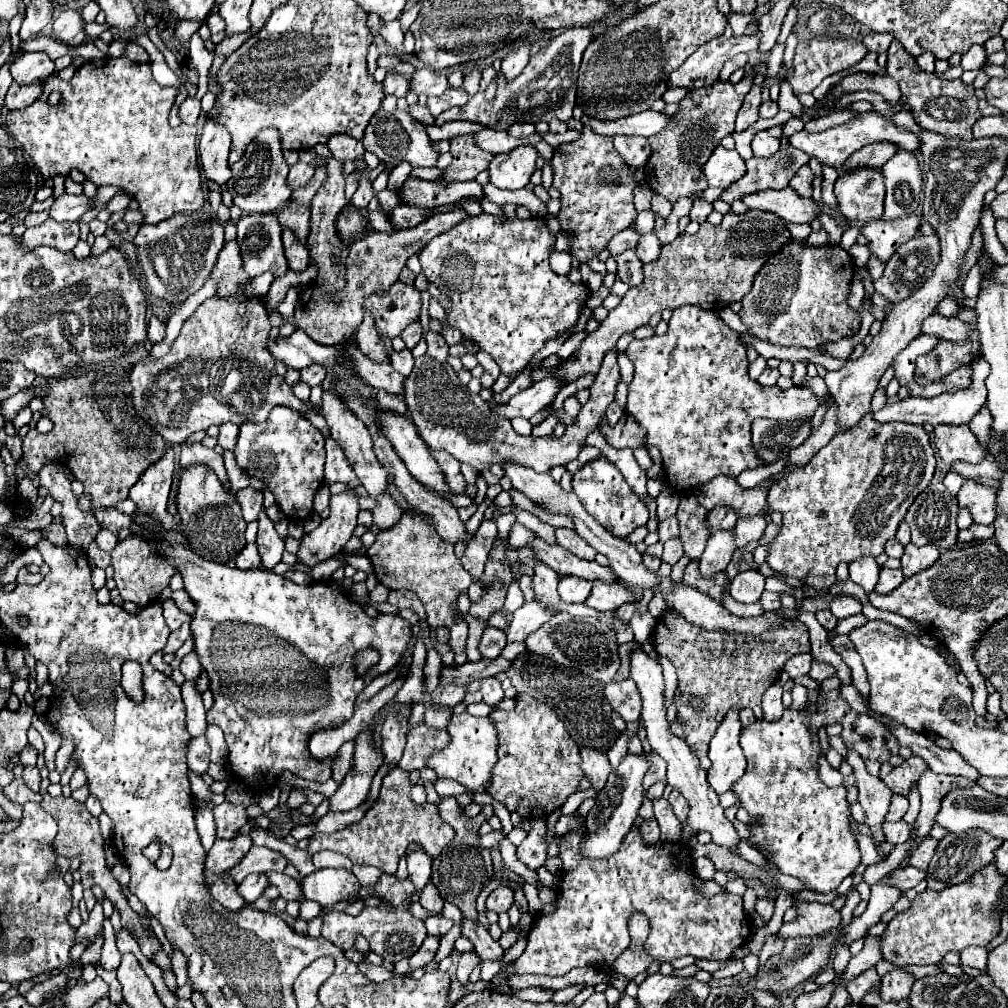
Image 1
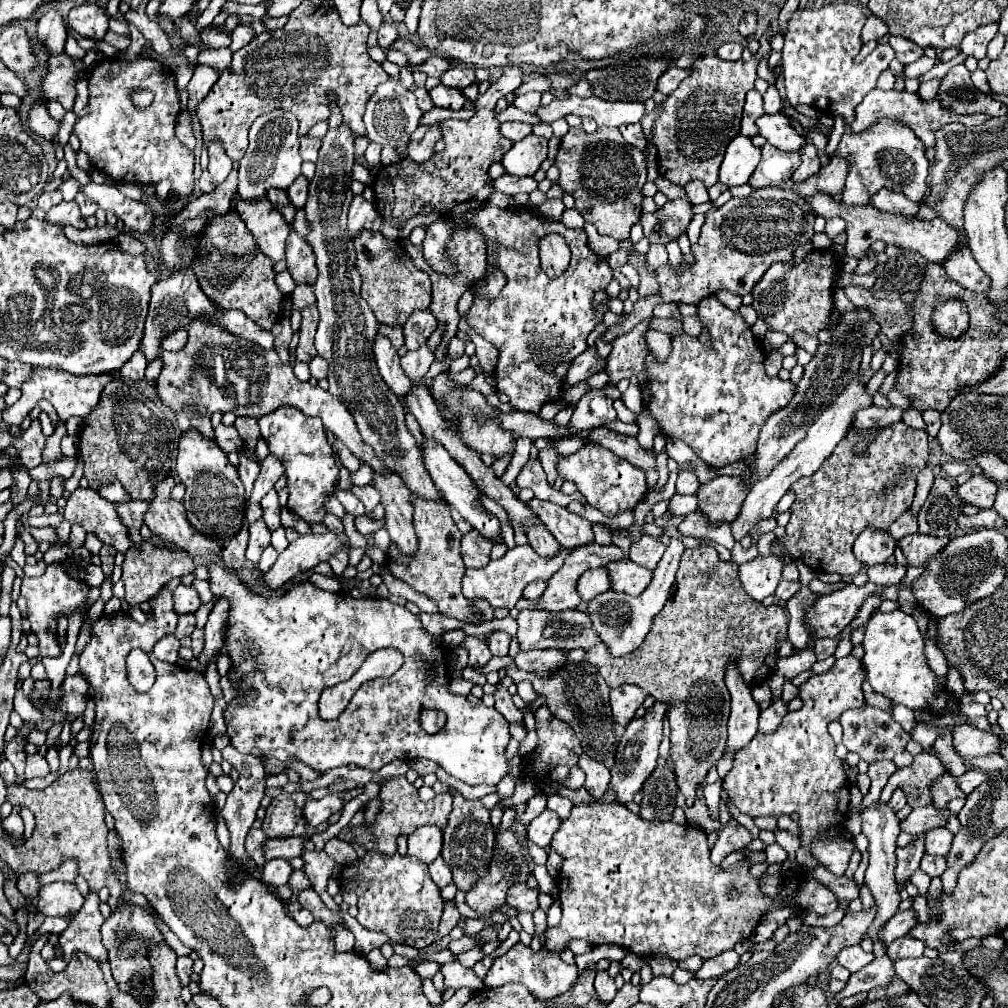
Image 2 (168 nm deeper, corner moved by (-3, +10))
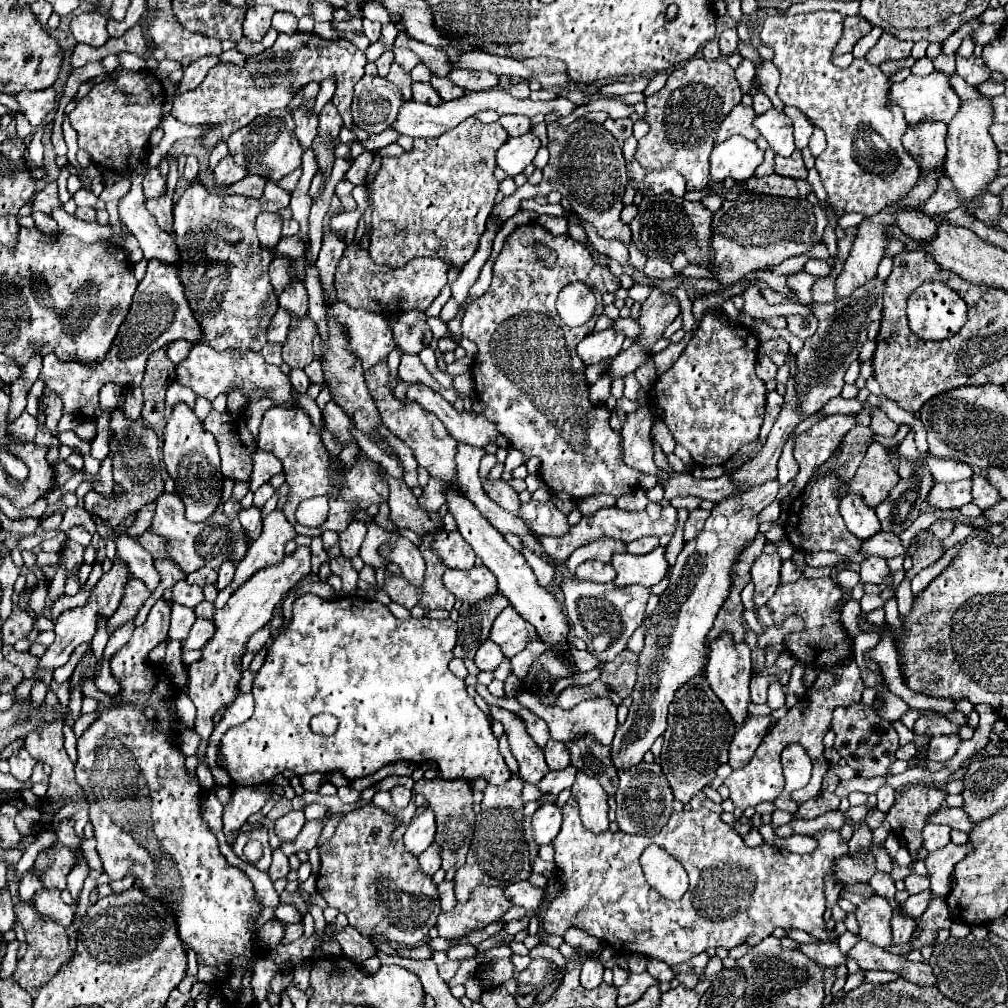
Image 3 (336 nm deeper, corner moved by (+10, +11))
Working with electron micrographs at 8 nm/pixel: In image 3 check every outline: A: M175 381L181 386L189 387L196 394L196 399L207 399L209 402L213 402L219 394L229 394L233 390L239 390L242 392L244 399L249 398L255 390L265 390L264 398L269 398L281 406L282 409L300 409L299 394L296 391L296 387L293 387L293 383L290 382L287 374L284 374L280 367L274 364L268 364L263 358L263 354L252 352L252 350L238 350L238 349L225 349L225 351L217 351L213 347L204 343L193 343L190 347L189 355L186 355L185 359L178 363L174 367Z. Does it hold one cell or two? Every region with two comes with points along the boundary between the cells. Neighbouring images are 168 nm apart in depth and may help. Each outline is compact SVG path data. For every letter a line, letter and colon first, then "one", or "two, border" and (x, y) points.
A: one

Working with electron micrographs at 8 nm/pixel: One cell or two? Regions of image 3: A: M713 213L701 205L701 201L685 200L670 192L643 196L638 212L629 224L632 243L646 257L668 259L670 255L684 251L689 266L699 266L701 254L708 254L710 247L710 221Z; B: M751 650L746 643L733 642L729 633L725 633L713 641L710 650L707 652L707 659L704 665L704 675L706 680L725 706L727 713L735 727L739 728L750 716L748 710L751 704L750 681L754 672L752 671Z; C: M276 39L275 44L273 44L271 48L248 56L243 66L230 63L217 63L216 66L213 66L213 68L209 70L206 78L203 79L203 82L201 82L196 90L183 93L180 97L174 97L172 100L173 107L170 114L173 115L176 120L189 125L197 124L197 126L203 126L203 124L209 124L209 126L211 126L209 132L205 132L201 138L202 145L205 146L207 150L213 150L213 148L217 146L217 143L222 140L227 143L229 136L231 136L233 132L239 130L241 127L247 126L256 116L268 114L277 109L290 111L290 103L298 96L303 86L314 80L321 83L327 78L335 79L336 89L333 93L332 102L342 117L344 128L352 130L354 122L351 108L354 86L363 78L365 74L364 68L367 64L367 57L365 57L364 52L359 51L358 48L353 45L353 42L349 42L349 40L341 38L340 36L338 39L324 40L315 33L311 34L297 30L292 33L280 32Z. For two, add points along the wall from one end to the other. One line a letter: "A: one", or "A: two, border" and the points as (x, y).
A: one
B: one
C: one

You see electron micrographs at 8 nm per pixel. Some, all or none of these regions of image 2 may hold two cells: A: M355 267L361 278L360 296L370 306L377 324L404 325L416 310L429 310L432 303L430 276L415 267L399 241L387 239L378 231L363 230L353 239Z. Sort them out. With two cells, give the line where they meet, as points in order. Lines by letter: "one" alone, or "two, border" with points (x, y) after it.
A: one

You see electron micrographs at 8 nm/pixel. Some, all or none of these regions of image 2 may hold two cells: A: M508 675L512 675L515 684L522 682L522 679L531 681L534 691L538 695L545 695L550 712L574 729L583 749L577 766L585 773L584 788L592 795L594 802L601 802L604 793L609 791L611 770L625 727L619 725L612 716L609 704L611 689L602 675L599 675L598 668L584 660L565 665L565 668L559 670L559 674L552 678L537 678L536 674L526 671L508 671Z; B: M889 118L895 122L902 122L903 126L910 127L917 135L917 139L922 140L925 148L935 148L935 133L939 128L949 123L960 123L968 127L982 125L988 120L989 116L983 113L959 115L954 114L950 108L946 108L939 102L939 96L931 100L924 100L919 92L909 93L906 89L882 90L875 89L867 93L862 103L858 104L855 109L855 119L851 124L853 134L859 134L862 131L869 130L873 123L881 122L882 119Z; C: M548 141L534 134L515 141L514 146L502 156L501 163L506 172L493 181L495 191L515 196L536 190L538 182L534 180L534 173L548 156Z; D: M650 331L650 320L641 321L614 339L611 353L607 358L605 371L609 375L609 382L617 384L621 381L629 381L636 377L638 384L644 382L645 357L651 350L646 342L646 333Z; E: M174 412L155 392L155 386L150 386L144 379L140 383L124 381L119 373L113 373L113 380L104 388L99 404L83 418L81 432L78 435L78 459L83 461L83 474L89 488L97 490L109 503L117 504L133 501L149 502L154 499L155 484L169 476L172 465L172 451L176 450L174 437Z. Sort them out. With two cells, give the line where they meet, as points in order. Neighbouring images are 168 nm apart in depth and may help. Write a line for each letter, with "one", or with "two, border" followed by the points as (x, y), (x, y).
A: two, border (583, 754), (585, 753), (596, 759), (610, 770)
B: one
C: two, border (505, 173), (517, 176), (533, 176)
D: one
E: two, border (96, 489), (105, 482), (117, 481), (123, 487), (128, 500)

